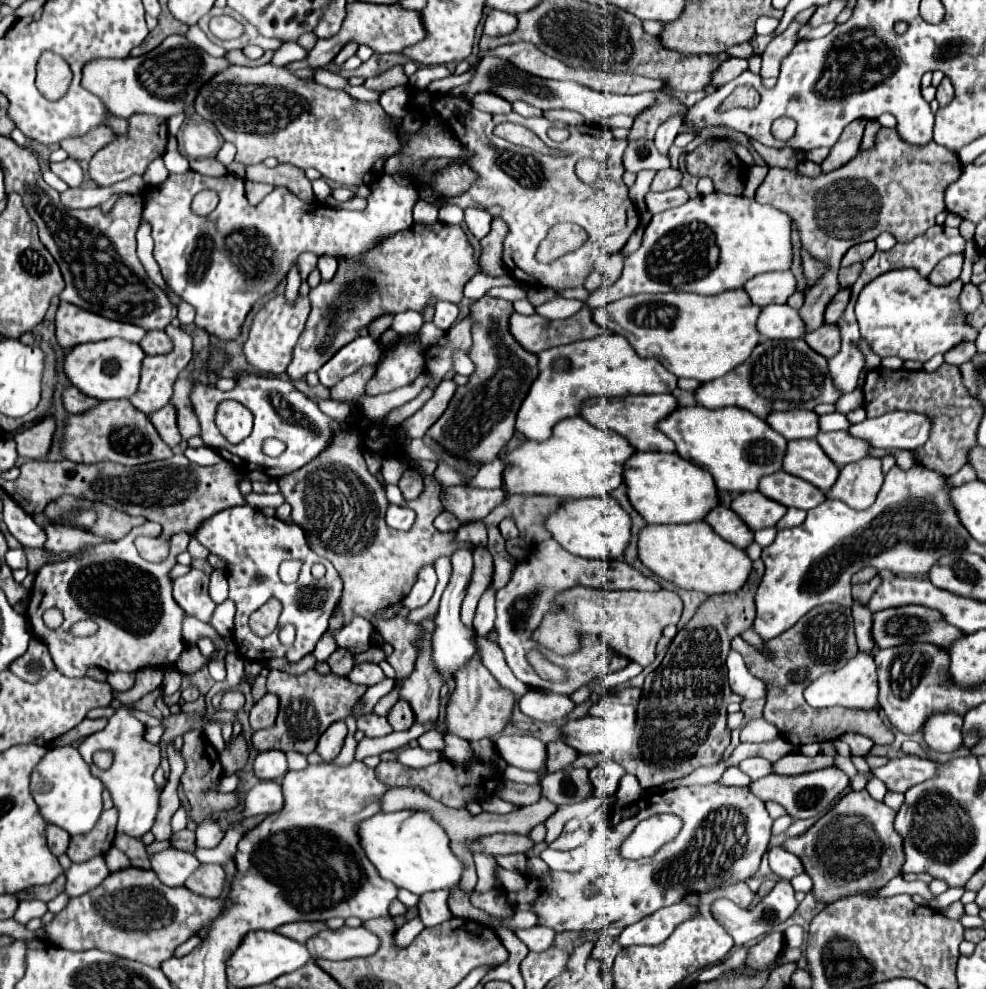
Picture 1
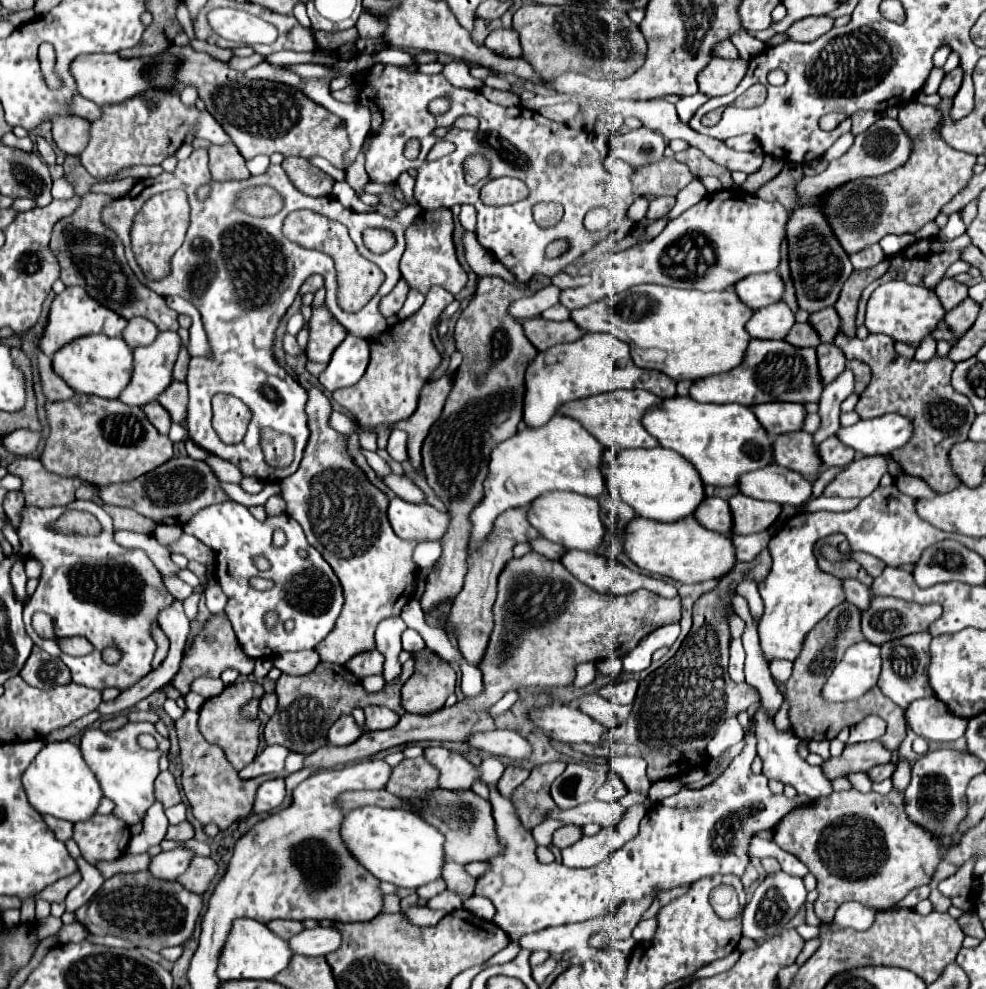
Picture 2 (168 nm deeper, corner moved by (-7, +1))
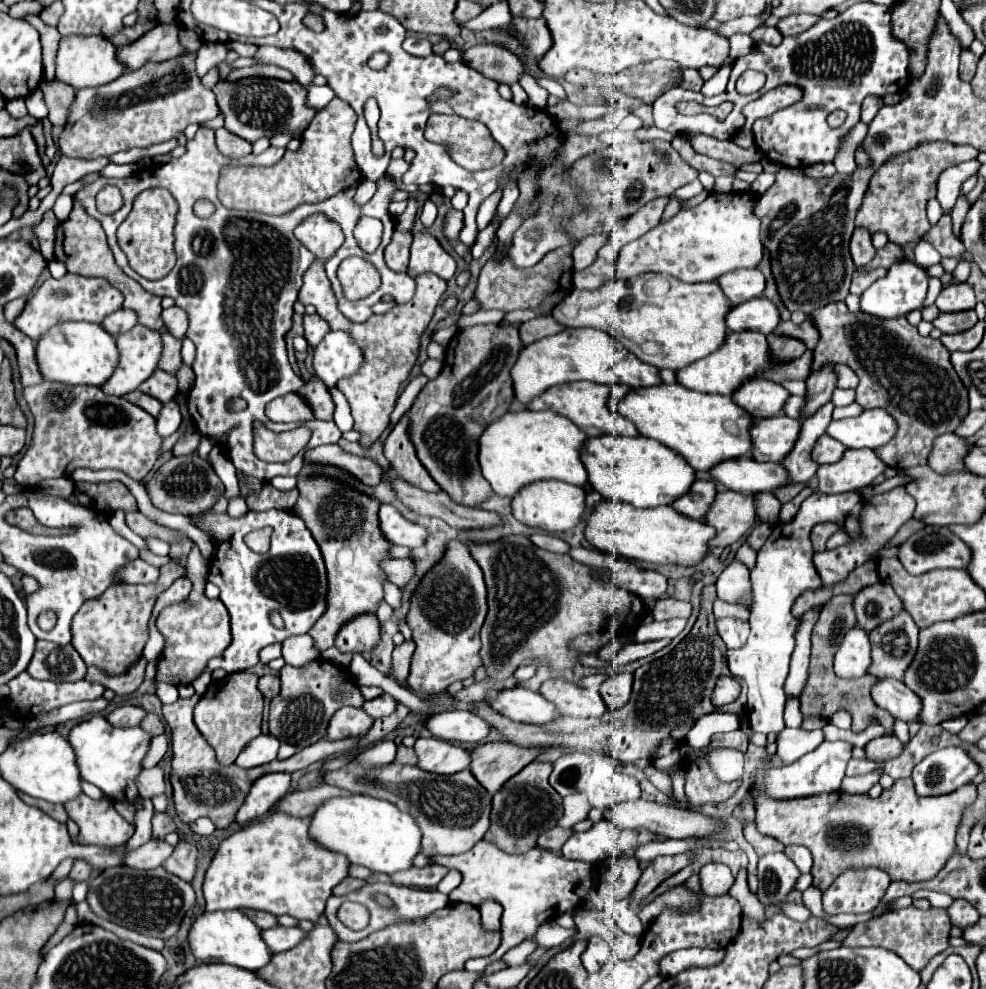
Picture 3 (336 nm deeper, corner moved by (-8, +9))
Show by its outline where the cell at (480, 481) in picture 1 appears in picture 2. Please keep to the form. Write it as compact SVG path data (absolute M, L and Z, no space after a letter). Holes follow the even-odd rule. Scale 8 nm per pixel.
M392 498L388 518L394 532L406 540L436 540L450 526L450 510L438 510L430 504L410 504L402 498Z

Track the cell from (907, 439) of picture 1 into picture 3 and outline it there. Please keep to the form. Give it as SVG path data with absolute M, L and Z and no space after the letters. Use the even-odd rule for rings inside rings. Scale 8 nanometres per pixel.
M881 408L863 410L855 418L833 420L827 428L827 436L835 438L847 448L879 448L895 436L895 420Z

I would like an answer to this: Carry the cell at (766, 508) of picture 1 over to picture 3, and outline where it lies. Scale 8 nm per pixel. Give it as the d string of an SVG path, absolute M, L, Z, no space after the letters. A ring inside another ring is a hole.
M731 490L717 494L703 522L717 530L715 538L709 544L711 548L731 546L733 542L747 536L747 532L757 522L753 496L745 496Z

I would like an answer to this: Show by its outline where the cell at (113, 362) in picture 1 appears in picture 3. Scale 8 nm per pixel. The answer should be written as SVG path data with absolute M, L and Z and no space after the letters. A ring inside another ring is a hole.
M63 322L47 330L47 334L35 342L35 358L39 360L39 372L43 374L43 380L101 386L113 374L119 352L115 338L101 326L91 322Z

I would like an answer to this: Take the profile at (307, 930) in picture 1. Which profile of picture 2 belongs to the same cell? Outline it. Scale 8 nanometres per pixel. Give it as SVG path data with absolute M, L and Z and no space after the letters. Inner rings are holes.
M274 920L274 922L268 922L266 926L284 940L290 940L292 934L300 934L304 930L304 924L298 920Z

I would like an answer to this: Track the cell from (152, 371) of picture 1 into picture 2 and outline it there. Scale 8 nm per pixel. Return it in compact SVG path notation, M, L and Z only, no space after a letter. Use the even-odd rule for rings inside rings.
M160 332L158 338L150 346L134 348L134 374L126 390L120 394L120 400L130 406L144 406L146 402L158 400L158 396L172 384L172 368L180 352L180 336L178 332Z

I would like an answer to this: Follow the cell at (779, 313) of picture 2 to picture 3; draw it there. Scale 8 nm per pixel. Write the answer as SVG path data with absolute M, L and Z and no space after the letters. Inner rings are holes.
M763 296L733 306L727 312L727 328L731 332L753 330L753 332L763 332L767 336L777 328L777 324L779 324L779 310L771 300Z

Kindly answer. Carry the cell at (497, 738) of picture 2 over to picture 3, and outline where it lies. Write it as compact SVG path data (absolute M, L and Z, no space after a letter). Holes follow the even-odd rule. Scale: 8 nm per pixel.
M451 710L435 714L435 718L427 718L425 726L435 738L447 740L447 742L461 742L461 744L479 744L483 742L491 728L487 722L483 722L479 716L471 712Z

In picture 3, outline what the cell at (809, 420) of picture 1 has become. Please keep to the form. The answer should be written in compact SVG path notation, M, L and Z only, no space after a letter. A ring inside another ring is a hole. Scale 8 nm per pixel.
M755 378L755 382L747 382L747 386L739 386L731 396L735 404L747 410L755 420L777 416L783 410L789 392L777 384L767 382L767 378Z

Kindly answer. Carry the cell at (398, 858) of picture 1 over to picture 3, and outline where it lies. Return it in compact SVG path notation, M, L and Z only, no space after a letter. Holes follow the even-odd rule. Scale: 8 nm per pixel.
M361 794L329 798L311 816L309 834L317 846L341 852L349 858L351 864L361 864L371 872L383 874L393 874L411 868L411 862L421 848L419 826L409 814L401 812L391 802Z

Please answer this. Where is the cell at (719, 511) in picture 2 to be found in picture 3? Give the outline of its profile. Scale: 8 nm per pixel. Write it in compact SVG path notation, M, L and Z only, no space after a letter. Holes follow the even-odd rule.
M695 480L691 484L691 492L687 492L683 498L675 500L671 504L671 508L675 508L679 514L685 514L687 518L703 520L715 494L717 494L717 490L711 480Z

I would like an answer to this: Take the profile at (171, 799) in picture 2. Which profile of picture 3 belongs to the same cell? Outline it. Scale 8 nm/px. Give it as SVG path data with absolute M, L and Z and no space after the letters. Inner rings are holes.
M159 766L149 768L149 770L141 770L139 778L135 778L135 784L139 786L139 794L143 798L151 798L155 794L163 794L165 792L163 770Z

